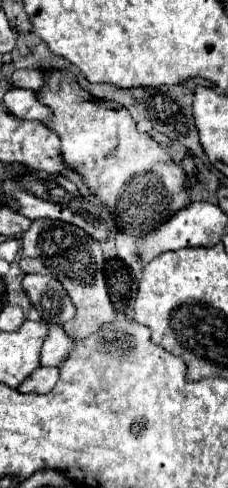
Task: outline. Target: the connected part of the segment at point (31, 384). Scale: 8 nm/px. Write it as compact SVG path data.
M38 367L20 387L20 393L48 393L58 381L58 367Z

